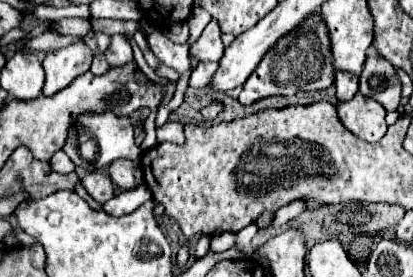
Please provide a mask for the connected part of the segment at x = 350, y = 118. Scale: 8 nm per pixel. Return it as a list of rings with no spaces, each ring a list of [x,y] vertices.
[[[356,93],[350,101],[338,103],[338,117],[344,123],[344,127],[368,143],[376,143],[384,137],[384,115],[386,111],[378,101],[360,93]]]

